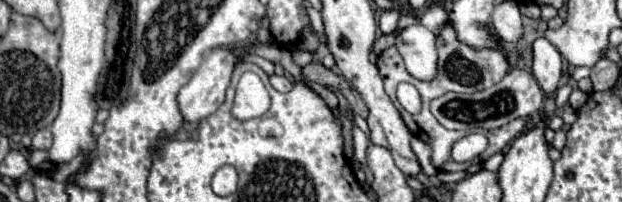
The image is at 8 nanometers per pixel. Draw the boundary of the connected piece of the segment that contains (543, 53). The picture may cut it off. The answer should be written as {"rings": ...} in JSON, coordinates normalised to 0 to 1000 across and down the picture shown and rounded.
{"rings":[[[873,183],[857,213],[857,371],[879,470],[899,431],[902,262]]]}

